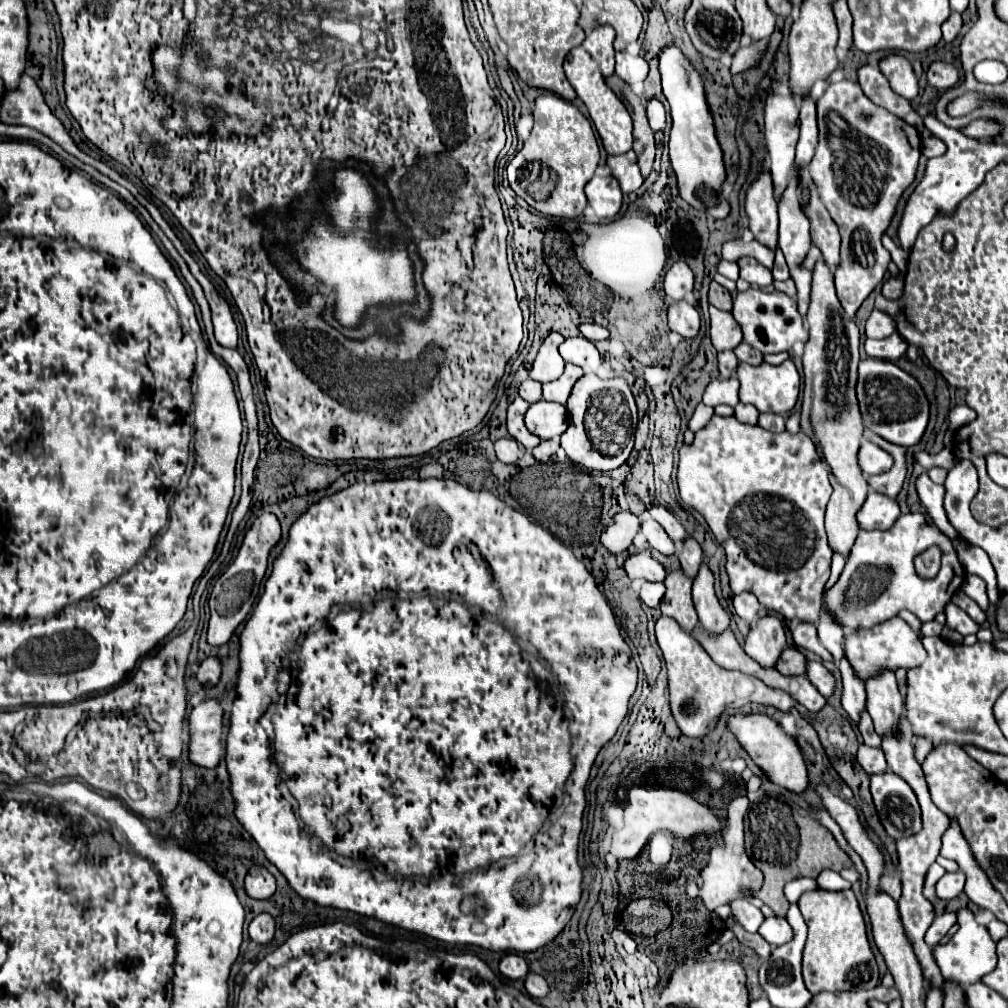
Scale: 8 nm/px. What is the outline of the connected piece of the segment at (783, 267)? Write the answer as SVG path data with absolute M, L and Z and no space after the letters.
M776 248L776 262L774 262L772 274L774 274L774 280L788 280L790 278L788 264L784 262L784 254L780 254L780 248Z

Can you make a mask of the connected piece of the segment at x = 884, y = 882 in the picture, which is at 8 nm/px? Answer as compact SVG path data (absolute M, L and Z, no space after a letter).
M884 874L882 880L880 880L880 888L882 888L886 894L890 894L894 900L900 898L902 886L900 886L900 878L898 878L898 876L888 876L888 874Z

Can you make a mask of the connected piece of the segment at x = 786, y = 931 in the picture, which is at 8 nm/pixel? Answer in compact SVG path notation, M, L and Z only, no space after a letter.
M766 918L758 932L760 932L762 938L764 938L766 942L770 942L774 948L776 948L776 946L782 946L782 944L786 944L786 942L790 942L790 940L794 938L792 928L790 928L790 924L786 922L786 918Z

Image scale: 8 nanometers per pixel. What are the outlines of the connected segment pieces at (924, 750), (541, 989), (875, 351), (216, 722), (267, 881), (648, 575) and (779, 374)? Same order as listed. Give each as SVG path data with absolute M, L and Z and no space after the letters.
M916 736L914 744L916 744L916 758L918 758L918 762L924 762L926 754L928 754L928 752L930 752L930 748L932 748L932 740Z
M530 972L524 982L526 982L526 990L528 990L530 998L540 1000L540 998L546 998L548 996L548 984L546 984L546 980L542 976Z
M898 332L884 340L867 338L864 347L870 358L880 360L900 360L906 354L906 340Z
M204 700L188 716L190 744L188 760L202 768L216 768L222 754L222 706L218 700Z
M254 866L248 874L246 874L246 880L244 880L244 890L250 898L254 900L266 900L274 894L276 890L276 880L274 876L262 868L262 866Z
M648 552L632 554L624 562L624 570L630 580L634 578L644 578L648 582L664 582L666 580L666 570L660 562L656 562Z
M792 360L782 362L780 366L772 366L762 362L760 366L740 364L738 366L738 380L740 380L740 402L756 406L758 412L774 412L786 414L794 408L800 396L800 376Z

